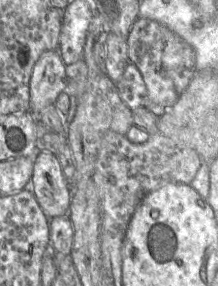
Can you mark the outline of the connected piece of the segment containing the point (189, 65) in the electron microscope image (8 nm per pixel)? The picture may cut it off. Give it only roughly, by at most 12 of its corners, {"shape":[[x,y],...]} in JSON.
{"shape":[[138,17],[128,59],[162,116],[196,74],[195,51],[163,24]]}

